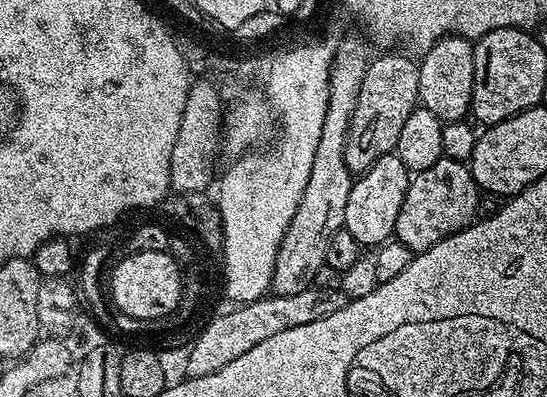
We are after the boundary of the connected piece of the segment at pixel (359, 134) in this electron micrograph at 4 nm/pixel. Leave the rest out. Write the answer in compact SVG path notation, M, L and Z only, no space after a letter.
M386 50L366 65L364 82L360 82L360 94L356 94L356 106L352 110L352 122L344 142L344 162L352 174L366 172L372 162L381 156L389 156L397 149L400 129L408 114L419 107L418 64L410 61L402 50Z

